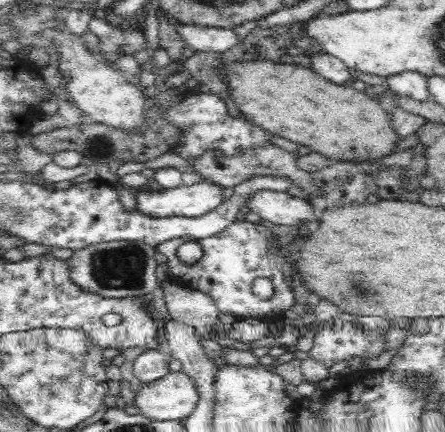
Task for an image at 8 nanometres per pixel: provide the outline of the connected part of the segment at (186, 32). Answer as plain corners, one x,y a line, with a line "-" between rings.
177,22
174,29
185,42
185,47
197,52
225,52
237,46
241,39
232,29
226,28

